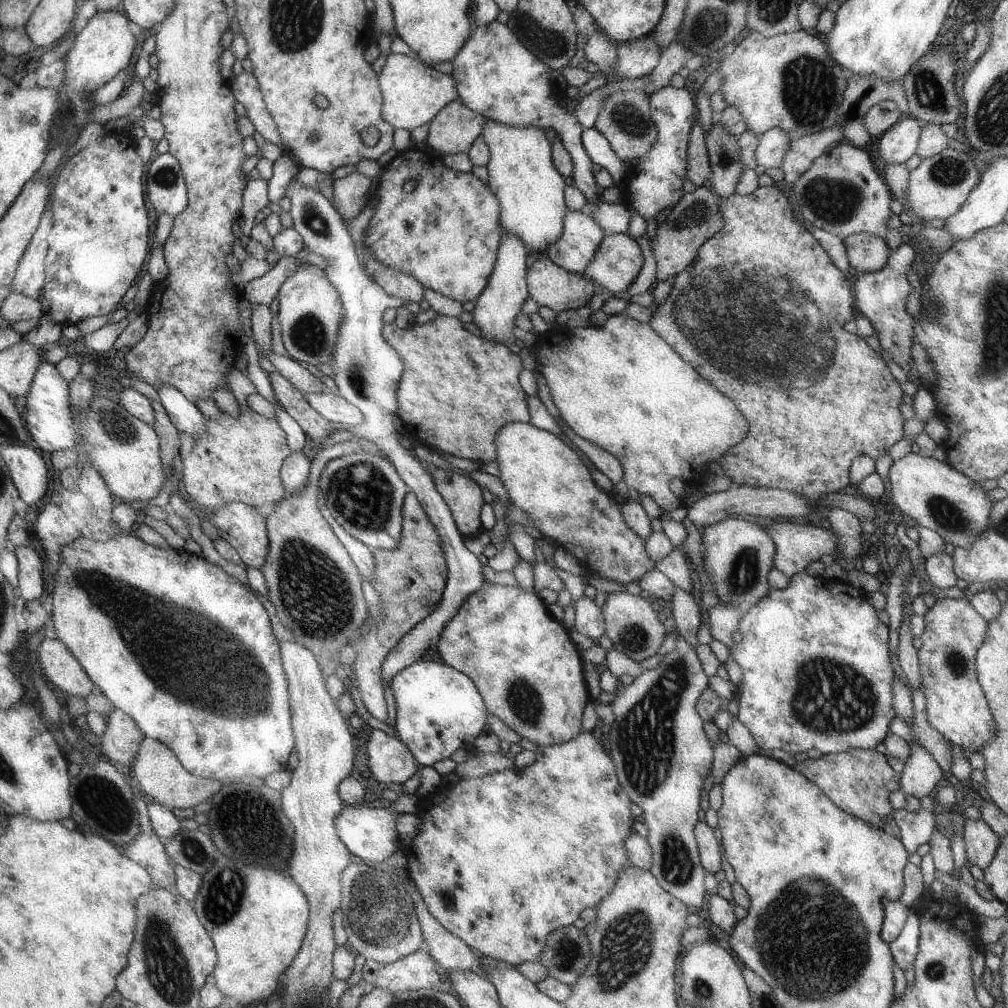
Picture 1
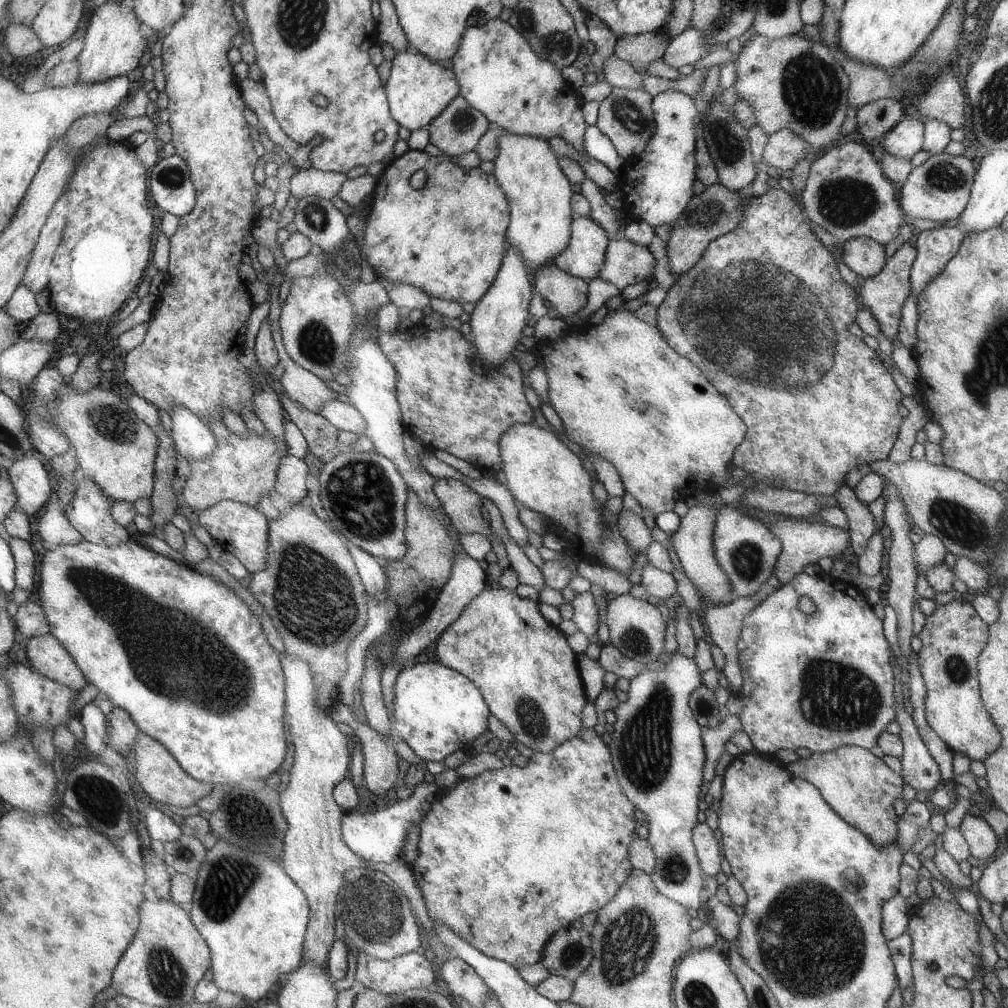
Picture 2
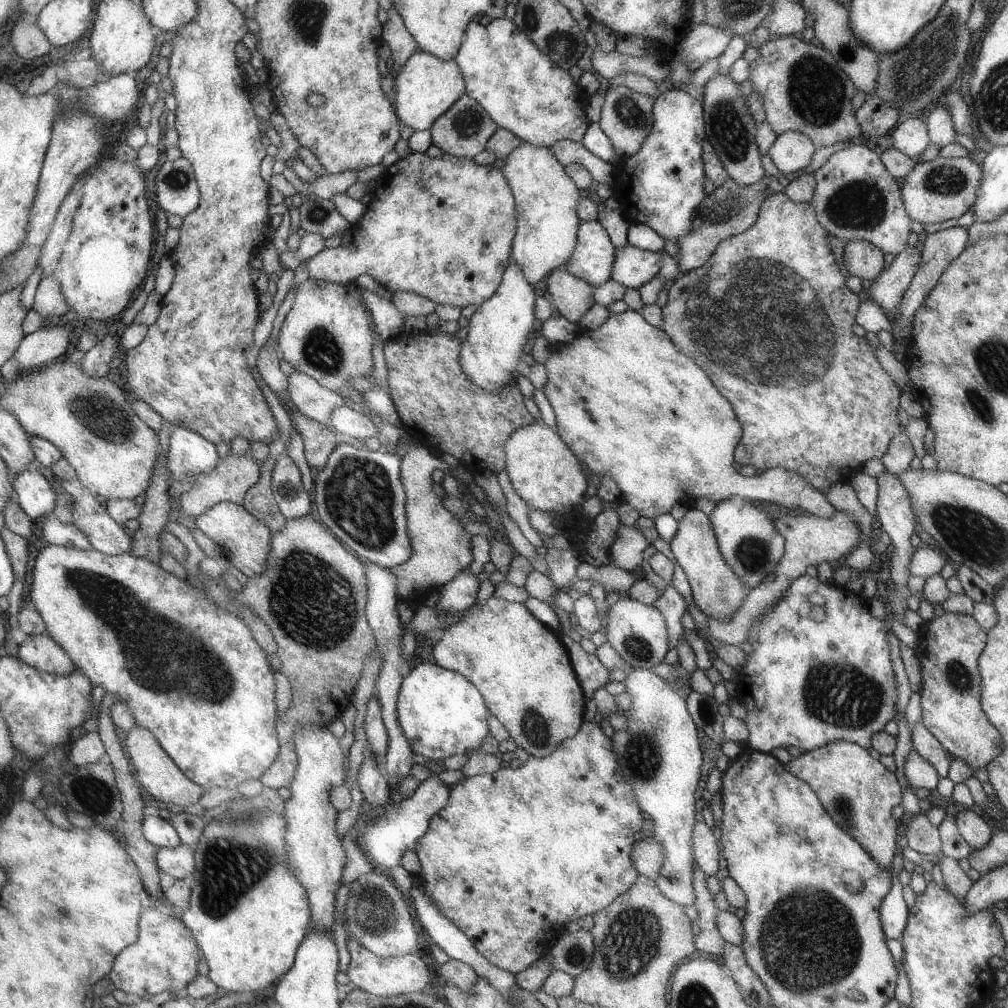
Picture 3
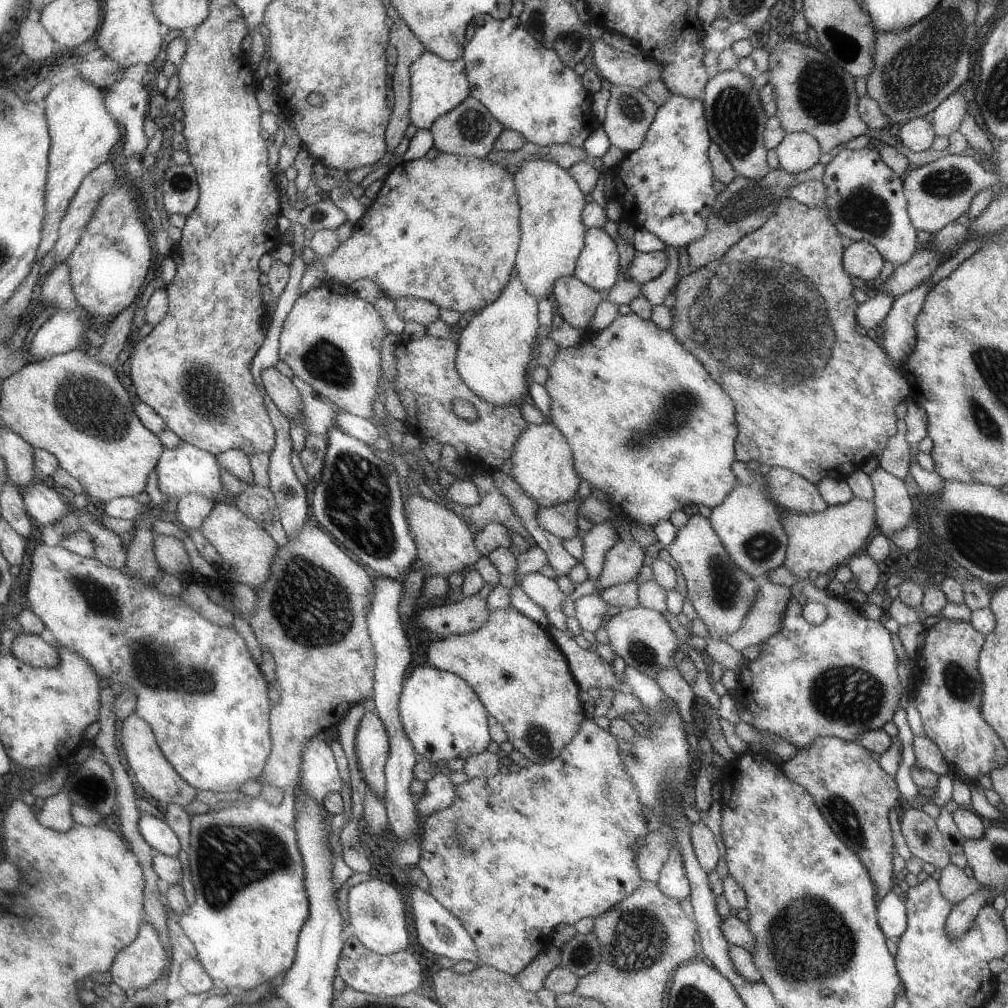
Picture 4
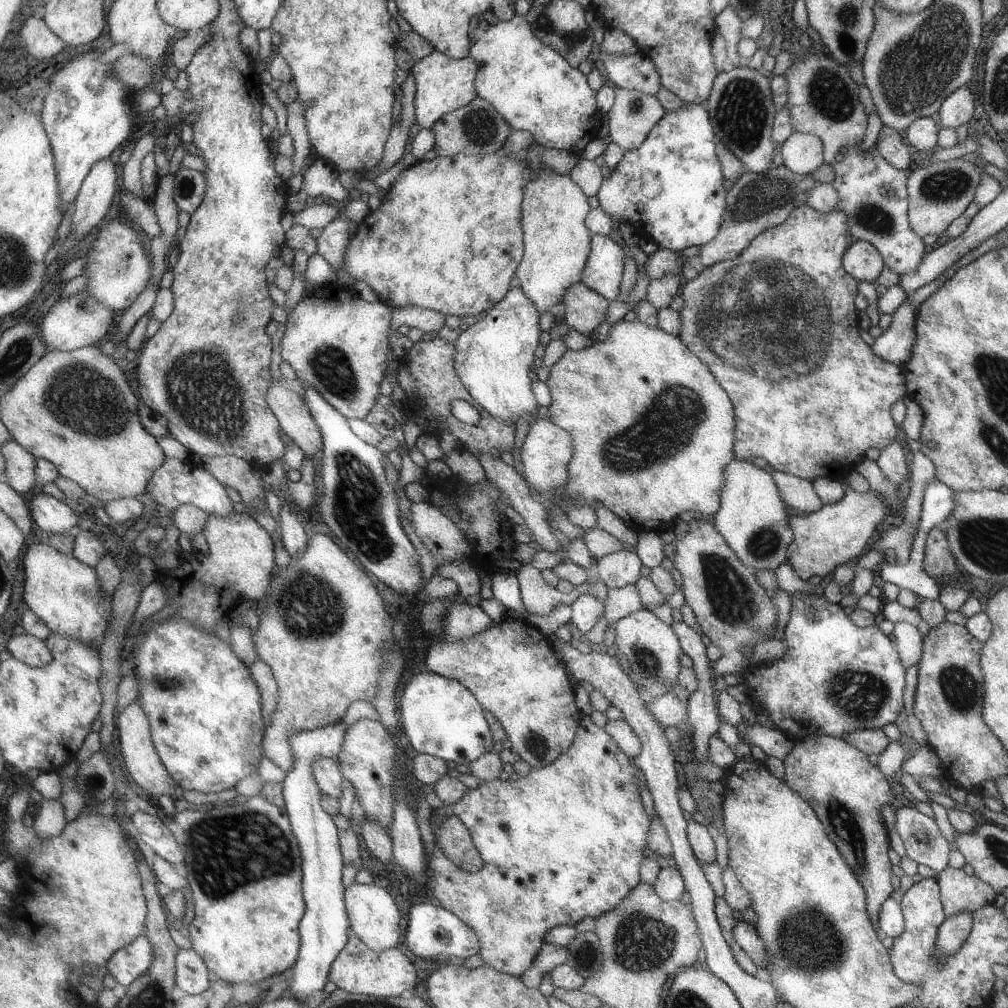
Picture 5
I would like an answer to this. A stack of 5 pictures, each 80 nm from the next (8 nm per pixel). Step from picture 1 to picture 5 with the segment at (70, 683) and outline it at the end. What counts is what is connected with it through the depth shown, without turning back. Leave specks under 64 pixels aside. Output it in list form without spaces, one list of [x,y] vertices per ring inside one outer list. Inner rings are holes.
[[[29,633],[15,635],[7,641],[6,647],[11,656],[30,666],[41,667],[54,659],[48,644]]]

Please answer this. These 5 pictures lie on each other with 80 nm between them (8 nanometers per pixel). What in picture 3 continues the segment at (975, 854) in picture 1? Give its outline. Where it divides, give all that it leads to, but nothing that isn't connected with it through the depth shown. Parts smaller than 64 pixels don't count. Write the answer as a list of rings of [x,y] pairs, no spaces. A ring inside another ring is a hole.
[[[956,808],[954,814],[959,834],[971,849],[981,848],[989,842],[994,826],[984,815],[974,808]]]

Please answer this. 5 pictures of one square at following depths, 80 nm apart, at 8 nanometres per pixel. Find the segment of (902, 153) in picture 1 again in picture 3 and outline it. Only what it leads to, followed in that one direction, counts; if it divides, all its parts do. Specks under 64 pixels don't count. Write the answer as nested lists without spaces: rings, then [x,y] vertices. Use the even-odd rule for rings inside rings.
[[[919,116],[903,117],[895,124],[890,141],[905,156],[918,156],[930,143],[928,128],[925,128],[925,122],[919,120]]]

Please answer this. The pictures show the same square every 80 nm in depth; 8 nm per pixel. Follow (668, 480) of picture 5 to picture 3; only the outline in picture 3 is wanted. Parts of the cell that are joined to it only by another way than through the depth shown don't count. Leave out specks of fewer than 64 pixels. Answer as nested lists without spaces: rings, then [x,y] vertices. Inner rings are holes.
[[[626,309],[621,313],[611,313],[598,328],[581,330],[566,345],[552,346],[545,366],[547,367],[547,386],[545,390],[547,400],[553,409],[556,429],[562,435],[563,442],[567,443],[575,456],[595,476],[613,479],[620,490],[620,502],[626,502],[631,508],[637,510],[638,516],[645,516],[645,518],[650,518],[653,521],[656,516],[666,515],[671,510],[671,506],[675,502],[679,502],[683,496],[689,496],[689,499],[706,496],[715,502],[722,501],[731,495],[739,495],[754,501],[773,502],[773,504],[783,506],[786,509],[801,508],[809,514],[823,518],[832,518],[832,514],[837,511],[834,506],[830,506],[829,502],[815,487],[812,487],[800,474],[789,469],[771,467],[764,474],[752,477],[739,476],[733,470],[733,466],[731,466],[733,464],[733,448],[737,448],[739,437],[742,436],[742,425],[734,413],[731,402],[723,396],[714,383],[710,381],[710,377],[693,359],[686,354],[682,354],[682,351],[674,345],[670,336],[662,328],[651,326],[651,323],[648,323],[638,311]]]

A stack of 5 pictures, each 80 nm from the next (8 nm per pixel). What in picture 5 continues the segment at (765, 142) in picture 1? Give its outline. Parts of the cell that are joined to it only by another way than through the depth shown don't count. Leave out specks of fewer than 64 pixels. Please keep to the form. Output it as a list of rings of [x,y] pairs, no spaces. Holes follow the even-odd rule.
[[[793,131],[781,146],[782,163],[795,174],[809,175],[824,162],[820,138]]]

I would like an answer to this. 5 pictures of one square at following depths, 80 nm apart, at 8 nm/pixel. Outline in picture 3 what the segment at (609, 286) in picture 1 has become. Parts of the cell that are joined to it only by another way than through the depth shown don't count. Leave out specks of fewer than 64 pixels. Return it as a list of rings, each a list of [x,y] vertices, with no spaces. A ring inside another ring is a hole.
[[[627,244],[622,249],[616,249],[611,279],[623,284],[627,289],[638,289],[657,276],[659,268],[661,268],[661,260],[661,255],[658,252],[644,251]]]

